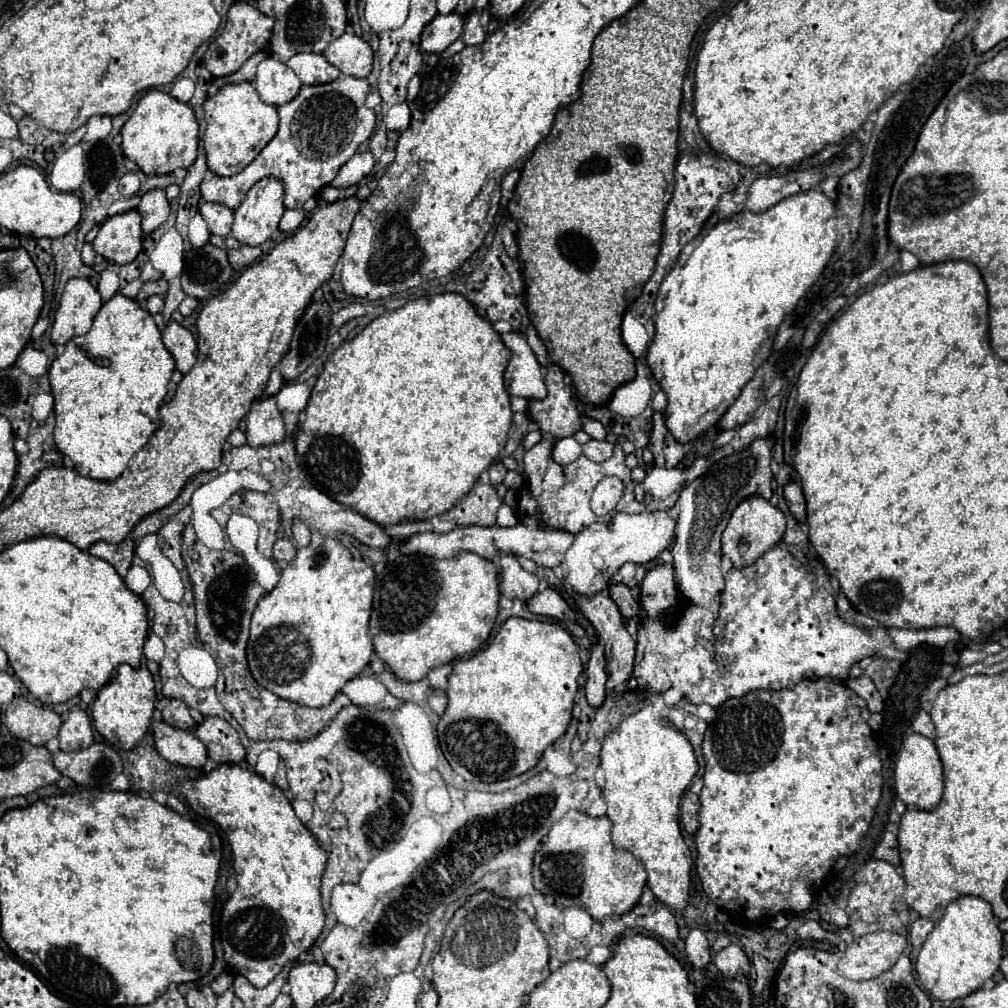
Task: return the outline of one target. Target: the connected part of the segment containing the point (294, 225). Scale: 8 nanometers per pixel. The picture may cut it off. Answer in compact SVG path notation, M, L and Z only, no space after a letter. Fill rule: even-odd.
M286 209L282 219L280 219L280 231L290 233L294 229L298 229L305 220L305 212L301 209Z

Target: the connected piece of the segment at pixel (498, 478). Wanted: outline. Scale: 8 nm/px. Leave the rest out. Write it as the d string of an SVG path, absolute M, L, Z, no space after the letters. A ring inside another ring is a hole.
M494 461L490 467L488 467L488 481L492 487L498 487L506 477L506 469L502 467L500 461Z

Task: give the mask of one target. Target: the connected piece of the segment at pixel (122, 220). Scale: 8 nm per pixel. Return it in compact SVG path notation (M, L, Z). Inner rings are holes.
M138 211L108 217L100 227L92 247L96 255L114 265L132 263L142 251L142 229Z

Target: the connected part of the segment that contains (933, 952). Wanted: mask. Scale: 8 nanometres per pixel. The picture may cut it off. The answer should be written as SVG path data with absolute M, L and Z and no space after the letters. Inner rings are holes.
M960 895L946 907L944 917L936 923L918 951L916 973L922 985L938 999L964 997L990 979L1002 959L1000 921L994 917L988 901L976 895Z

